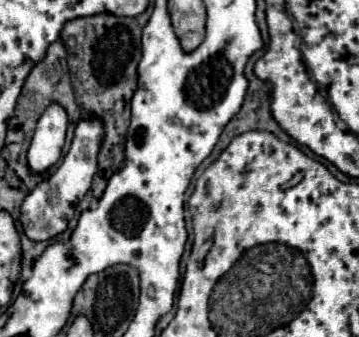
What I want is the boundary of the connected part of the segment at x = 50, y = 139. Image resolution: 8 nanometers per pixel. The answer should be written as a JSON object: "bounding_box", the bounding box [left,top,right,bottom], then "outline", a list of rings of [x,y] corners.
{"bounding_box":[27,103,69,175],"outline":[[[59,103],[49,105],[45,109],[45,115],[37,121],[37,131],[27,151],[29,169],[37,169],[37,175],[45,173],[61,159],[61,149],[65,143],[65,131],[67,131],[69,119],[67,119],[67,111],[63,111],[63,107],[57,107],[57,105]]]}

